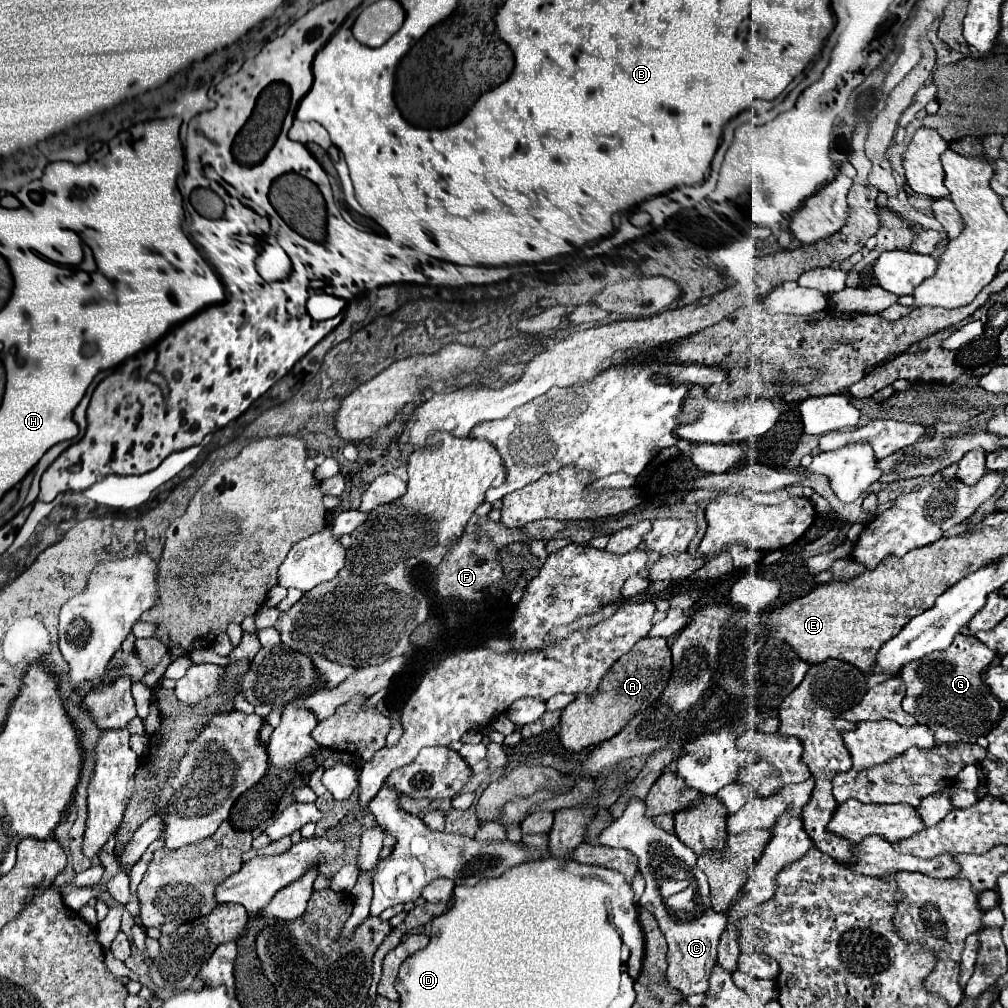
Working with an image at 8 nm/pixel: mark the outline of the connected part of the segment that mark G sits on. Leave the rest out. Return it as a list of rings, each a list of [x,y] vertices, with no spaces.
[[[959,634],[945,652],[931,652],[913,664],[907,664],[901,668],[901,678],[907,686],[903,710],[913,714],[919,724],[929,726],[935,732],[935,740],[945,746],[957,742],[973,744],[979,736],[987,736],[987,732],[997,726],[1003,710],[989,686],[983,684],[983,674],[995,656],[997,652],[977,638]]]

